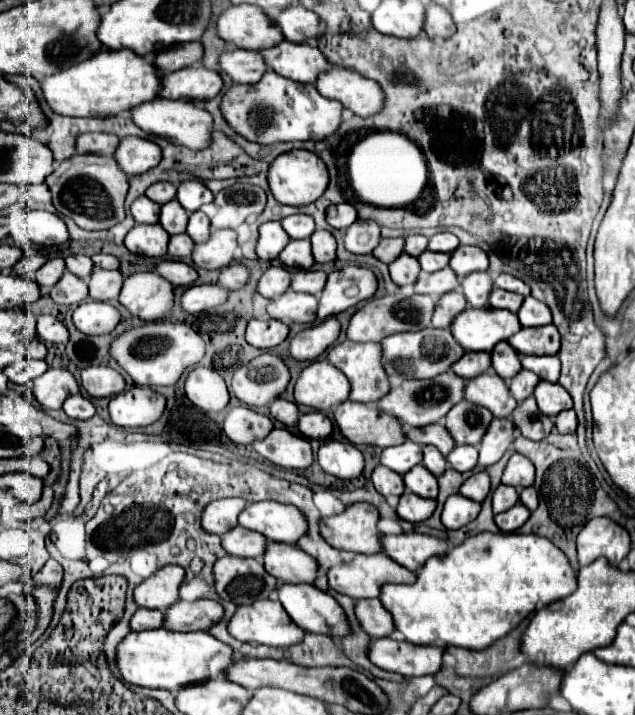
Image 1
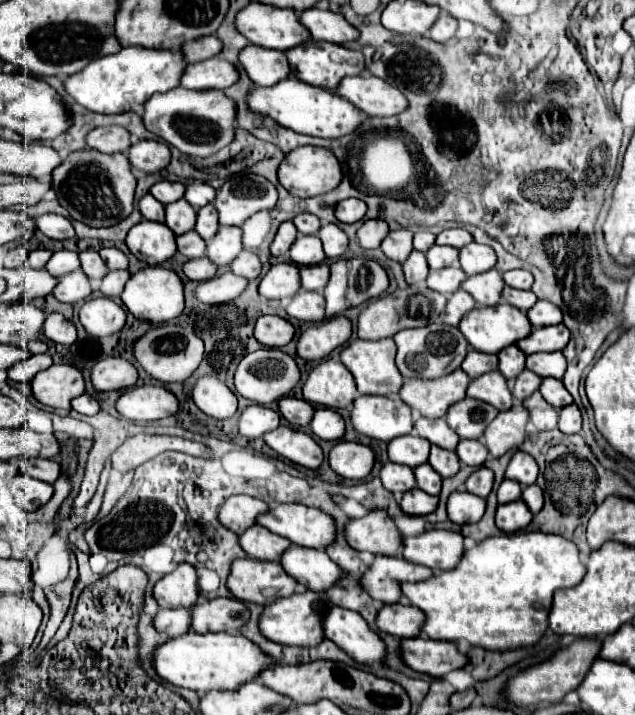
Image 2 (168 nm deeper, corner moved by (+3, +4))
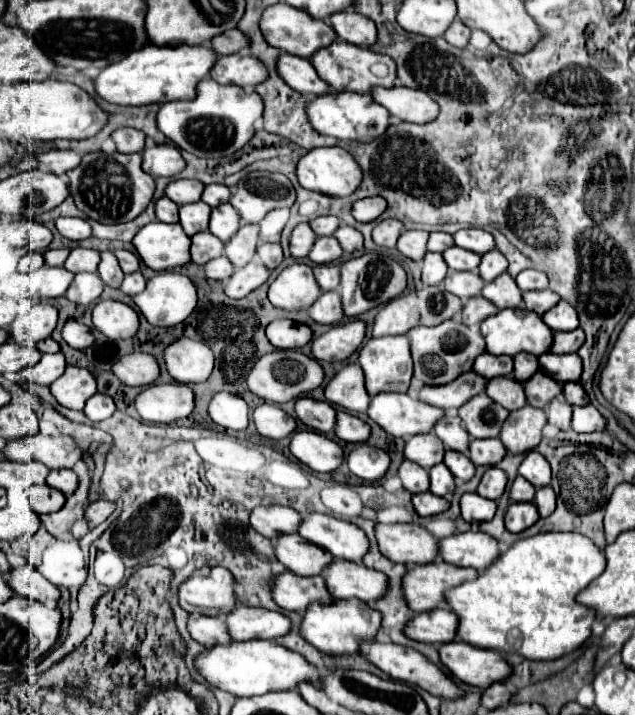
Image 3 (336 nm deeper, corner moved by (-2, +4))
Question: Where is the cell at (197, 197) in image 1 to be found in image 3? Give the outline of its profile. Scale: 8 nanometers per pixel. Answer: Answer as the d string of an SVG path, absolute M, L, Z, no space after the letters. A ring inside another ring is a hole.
M211 184L211 186L205 186L203 194L201 194L201 200L209 206L219 206L223 202L229 200L229 188L223 186L223 184Z

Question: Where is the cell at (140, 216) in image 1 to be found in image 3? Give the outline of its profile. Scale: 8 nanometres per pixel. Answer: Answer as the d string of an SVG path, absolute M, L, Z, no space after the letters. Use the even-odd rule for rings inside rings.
M163 196L155 202L155 214L157 214L159 222L177 222L179 220L177 210L179 210L177 204L171 202L167 196Z

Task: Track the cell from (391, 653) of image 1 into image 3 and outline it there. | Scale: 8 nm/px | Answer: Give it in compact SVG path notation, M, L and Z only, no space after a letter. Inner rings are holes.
M459 640L441 644L439 658L455 678L471 686L489 686L509 672L509 664L499 652L469 646Z

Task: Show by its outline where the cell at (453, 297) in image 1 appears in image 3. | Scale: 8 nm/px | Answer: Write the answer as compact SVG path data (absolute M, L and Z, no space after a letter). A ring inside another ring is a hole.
M473 296L463 304L461 322L467 326L479 326L487 316L491 316L495 312L497 312L497 308L489 300L485 300L483 296Z

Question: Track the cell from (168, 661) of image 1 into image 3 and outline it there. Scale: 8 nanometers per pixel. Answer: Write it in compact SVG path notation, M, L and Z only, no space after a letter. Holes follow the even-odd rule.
M247 640L205 646L195 656L195 668L209 686L225 690L237 698L257 696L271 690L291 690L303 680L317 682L321 676L319 670L309 666L305 658L299 658L297 652L279 646L275 640Z

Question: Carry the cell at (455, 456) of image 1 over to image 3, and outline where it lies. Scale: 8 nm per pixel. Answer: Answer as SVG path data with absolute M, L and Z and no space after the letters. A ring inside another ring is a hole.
M489 438L489 440L473 440L469 444L469 458L473 464L483 464L483 466L495 466L503 460L507 450L503 448L499 438Z

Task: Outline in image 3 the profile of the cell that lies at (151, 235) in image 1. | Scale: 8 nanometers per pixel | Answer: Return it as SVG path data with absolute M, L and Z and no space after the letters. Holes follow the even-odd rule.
M159 220L149 222L135 234L133 246L141 260L153 270L171 270L191 260L191 238L179 224L165 224Z

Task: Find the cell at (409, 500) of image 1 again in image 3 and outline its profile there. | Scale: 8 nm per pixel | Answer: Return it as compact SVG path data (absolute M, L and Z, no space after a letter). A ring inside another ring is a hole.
M431 492L413 494L411 502L413 502L413 508L419 516L437 516L437 514L443 514L449 508L449 502L445 498L439 498Z

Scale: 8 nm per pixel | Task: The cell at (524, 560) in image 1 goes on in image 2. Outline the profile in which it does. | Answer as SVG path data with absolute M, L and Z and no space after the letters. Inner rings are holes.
M516 532L482 540L464 552L462 562L454 570L436 572L432 578L414 584L402 584L404 598L426 612L422 636L432 640L466 640L472 646L486 646L486 650L516 650L540 642L548 630L548 616L552 608L552 594L558 588L572 588L580 584L586 566L580 562L580 552L574 542L564 536L544 532Z

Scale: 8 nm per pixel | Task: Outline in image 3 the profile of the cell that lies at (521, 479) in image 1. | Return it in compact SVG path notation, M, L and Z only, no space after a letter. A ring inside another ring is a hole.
M531 450L525 460L521 462L519 466L519 474L529 480L535 488L541 488L541 486L547 486L551 482L551 468L549 468L549 462L535 450Z

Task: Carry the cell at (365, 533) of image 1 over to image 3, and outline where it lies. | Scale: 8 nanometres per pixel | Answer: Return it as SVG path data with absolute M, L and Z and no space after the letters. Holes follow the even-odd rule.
M375 524L379 552L399 564L427 564L437 556L437 540L419 524Z

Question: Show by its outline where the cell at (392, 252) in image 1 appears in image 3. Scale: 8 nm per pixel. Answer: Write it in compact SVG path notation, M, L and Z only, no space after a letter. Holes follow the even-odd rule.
M405 230L397 240L397 250L415 262L421 262L427 252L427 236L429 234L423 230Z

